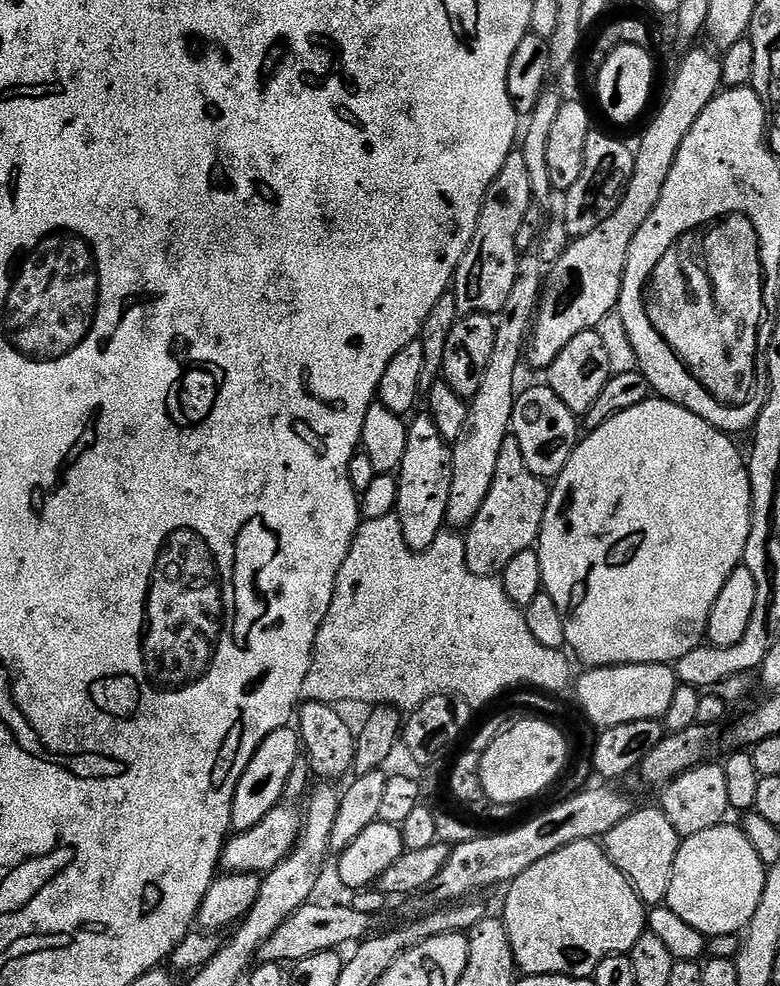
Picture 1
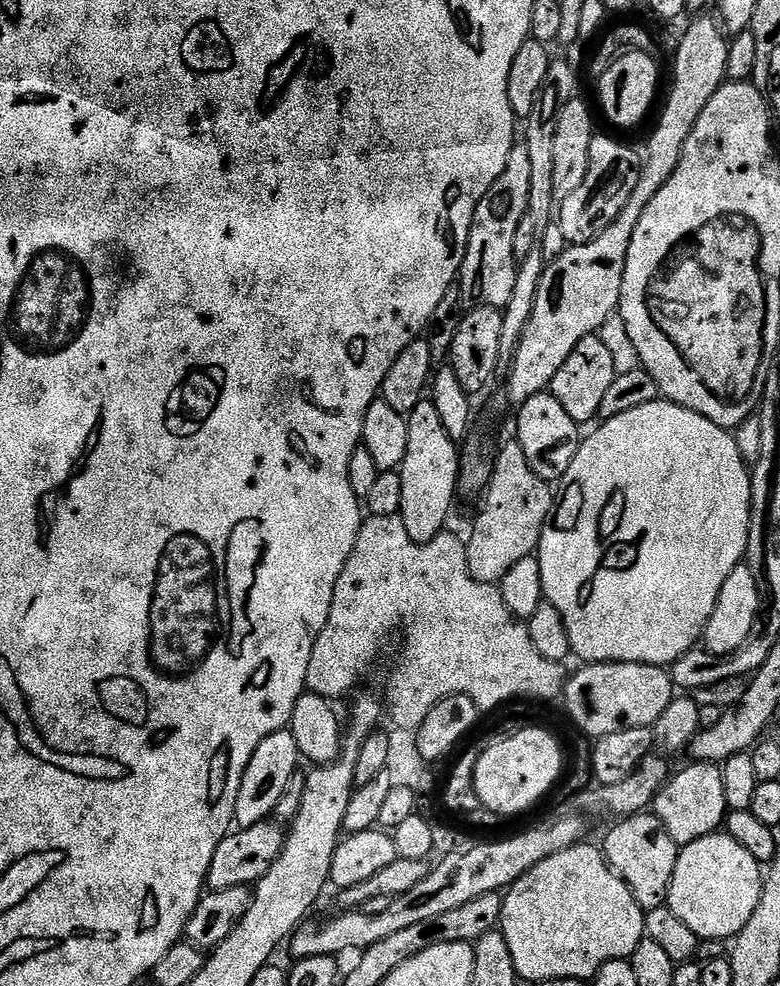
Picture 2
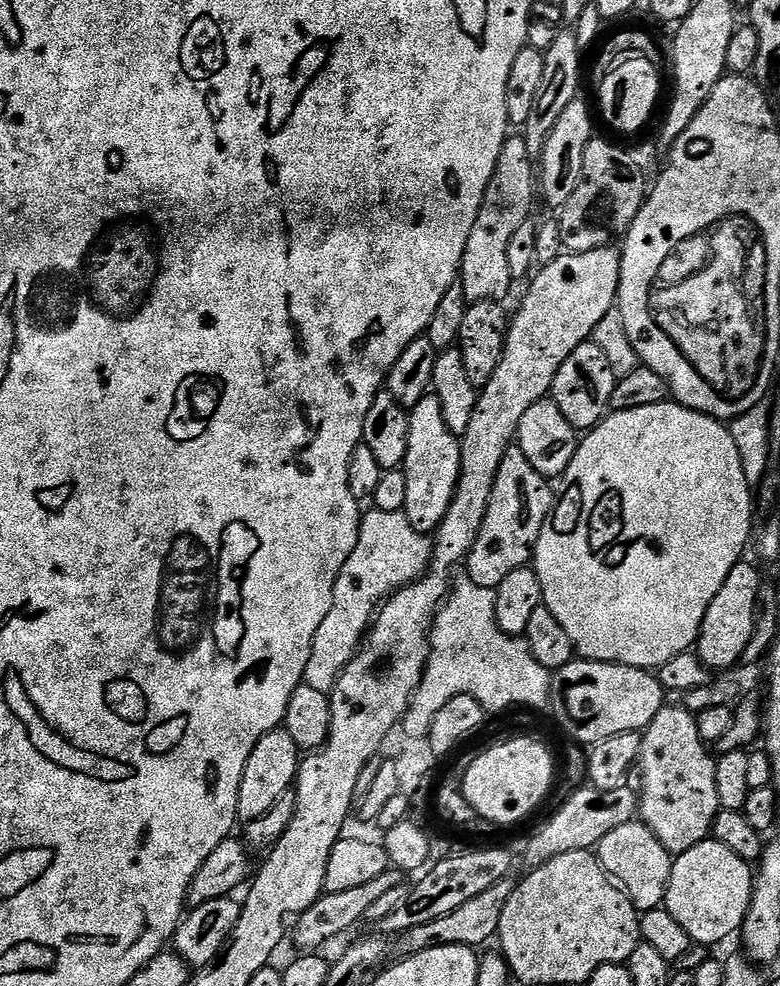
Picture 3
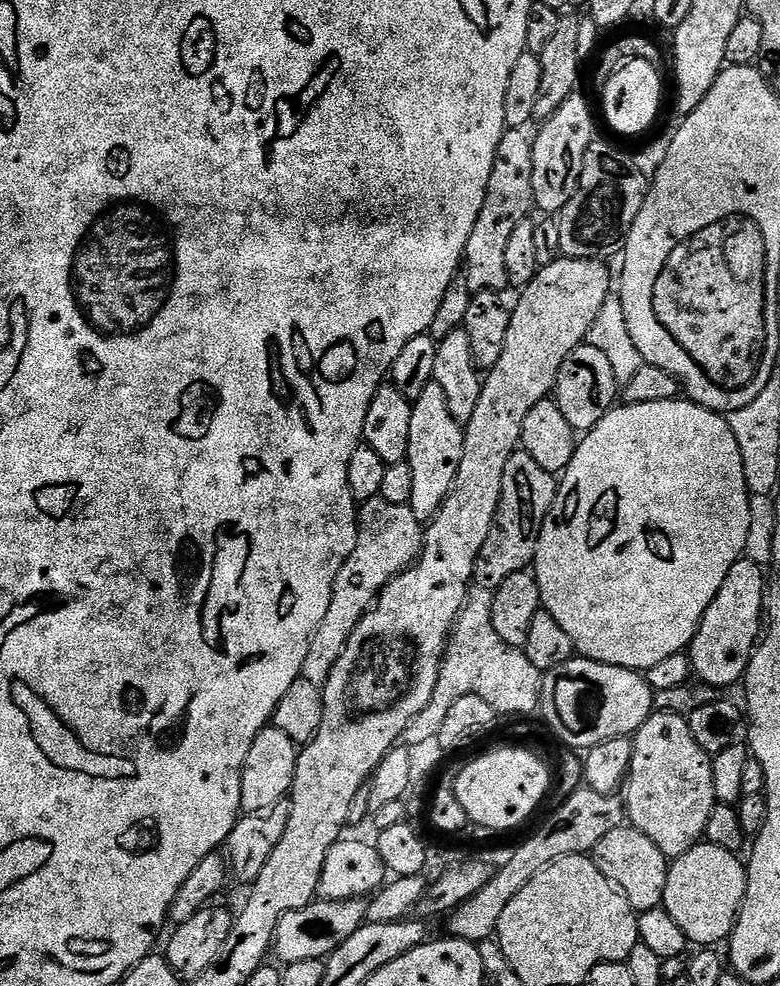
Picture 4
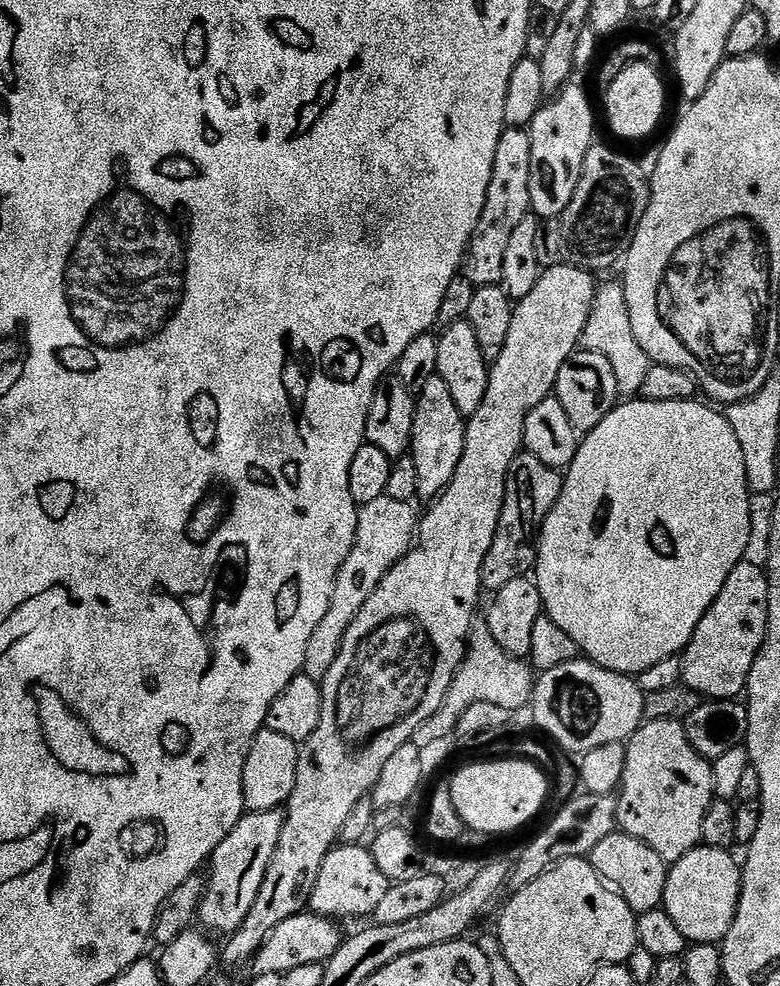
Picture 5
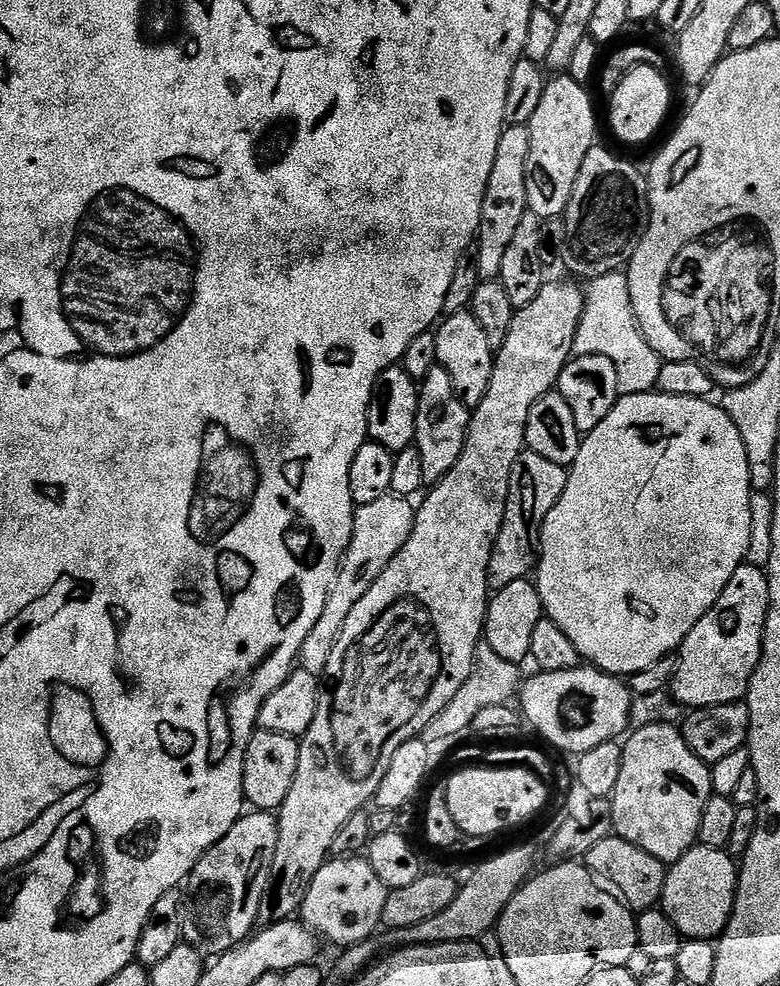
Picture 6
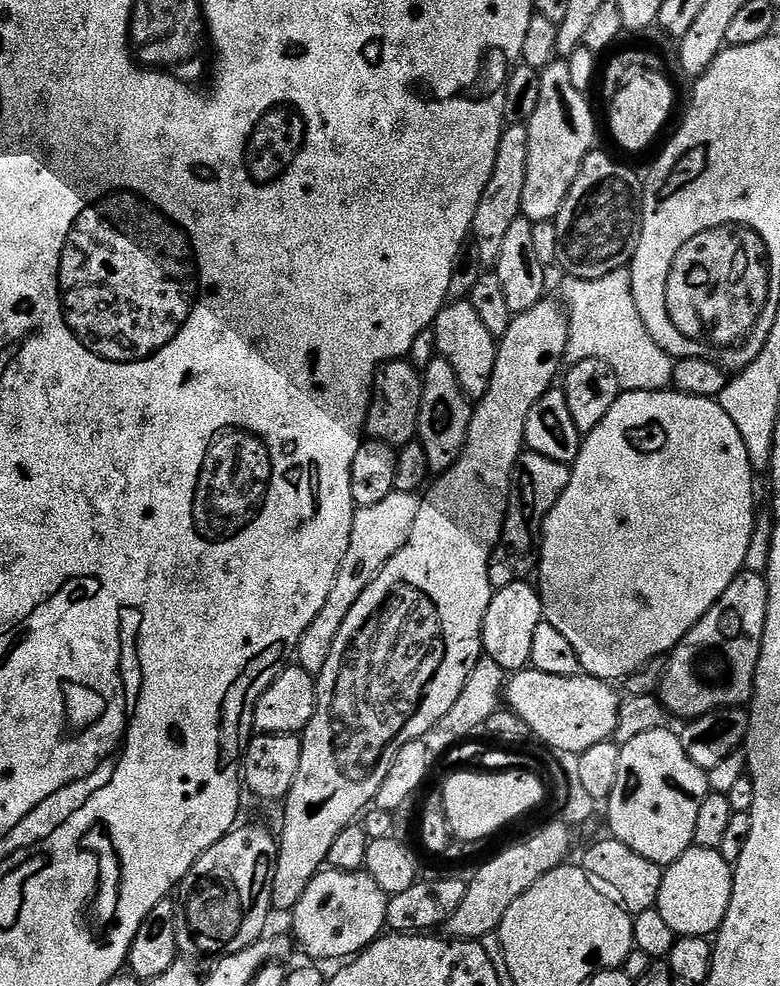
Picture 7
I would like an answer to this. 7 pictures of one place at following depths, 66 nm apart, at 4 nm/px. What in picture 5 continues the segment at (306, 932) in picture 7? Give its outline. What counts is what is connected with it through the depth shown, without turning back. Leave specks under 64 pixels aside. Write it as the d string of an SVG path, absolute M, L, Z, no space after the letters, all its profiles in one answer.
M343 844L326 854L326 862L322 862L322 870L318 870L318 882L314 882L314 890L310 901L311 911L320 916L365 916L371 917L373 910L382 902L390 881L382 870L378 870L378 862L374 862L371 851L357 844Z

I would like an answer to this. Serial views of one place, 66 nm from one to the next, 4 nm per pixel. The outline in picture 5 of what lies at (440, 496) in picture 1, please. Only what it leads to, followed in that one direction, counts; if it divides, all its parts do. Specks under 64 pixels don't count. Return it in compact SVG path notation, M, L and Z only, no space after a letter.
M438 375L432 376L426 386L418 390L416 396L416 413L410 455L414 458L414 467L418 473L417 497L424 502L431 502L446 490L458 462L462 462L464 449L464 430L466 418L458 410L446 382Z

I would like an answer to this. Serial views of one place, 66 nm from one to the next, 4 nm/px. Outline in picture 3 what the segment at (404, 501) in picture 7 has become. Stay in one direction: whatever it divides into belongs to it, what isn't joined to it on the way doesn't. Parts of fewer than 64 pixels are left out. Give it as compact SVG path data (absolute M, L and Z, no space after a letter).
M373 507L361 515L354 554L346 558L346 566L342 566L338 574L330 614L326 614L322 626L318 626L318 634L314 634L314 646L310 646L310 662L306 662L304 671L305 684L314 686L314 690L331 693L342 670L356 655L364 633L368 631L384 601L393 592L413 584L428 571L433 547L433 537L414 530L414 526L410 526L410 518L406 518L403 511Z

